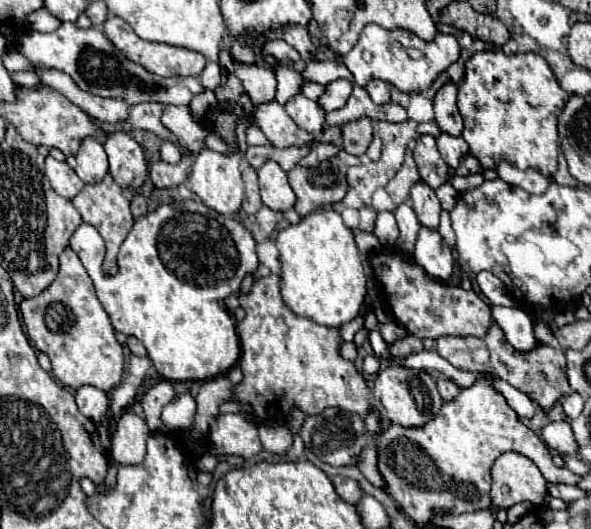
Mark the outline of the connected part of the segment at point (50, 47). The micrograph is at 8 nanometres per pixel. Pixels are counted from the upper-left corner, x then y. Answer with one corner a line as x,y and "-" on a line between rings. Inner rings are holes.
64,22
58,30
42,34
33,30
18,32
20,52
42,70
60,70
68,74
74,84
100,98
120,98
128,106
160,102
160,104
190,104
190,100
202,92
198,80
192,76
158,76
144,70
140,64
126,58
120,50
112,46
106,34
98,28
82,30
74,22

